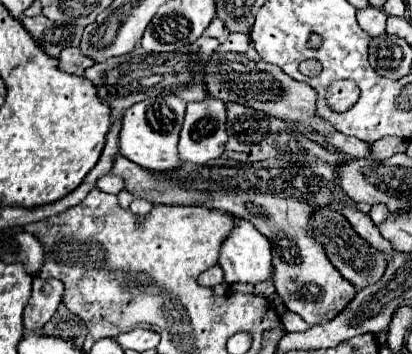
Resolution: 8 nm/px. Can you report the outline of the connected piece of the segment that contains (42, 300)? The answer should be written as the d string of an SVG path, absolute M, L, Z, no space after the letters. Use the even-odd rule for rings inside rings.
M34 278L32 296L24 308L26 332L40 332L62 302L64 284L56 278Z

